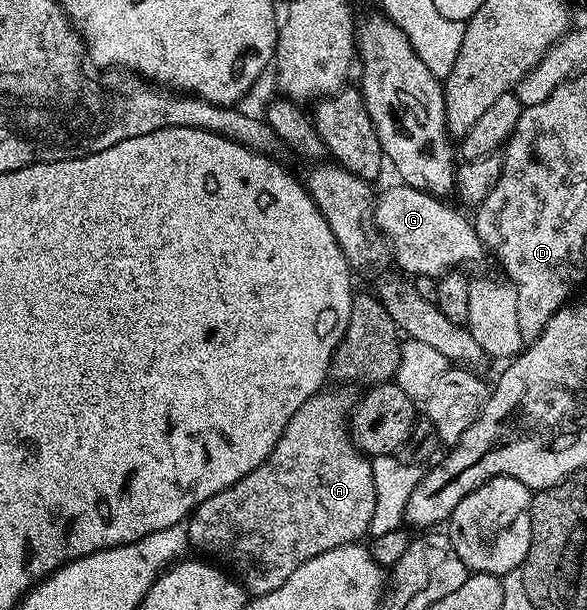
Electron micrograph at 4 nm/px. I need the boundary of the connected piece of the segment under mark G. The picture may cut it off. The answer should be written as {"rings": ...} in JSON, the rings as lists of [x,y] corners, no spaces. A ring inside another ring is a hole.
{"rings":[[[394,183],[391,189],[386,189],[383,193],[379,192],[377,194],[376,200],[374,202],[374,222],[378,225],[378,232],[386,238],[386,243],[390,247],[390,252],[392,254],[393,264],[398,264],[400,268],[406,272],[406,275],[428,275],[429,277],[441,277],[451,271],[457,270],[459,267],[466,267],[462,265],[470,265],[473,261],[478,261],[484,254],[484,246],[480,238],[478,238],[477,231],[474,230],[473,220],[469,216],[465,217],[462,213],[457,213],[450,205],[445,205],[447,202],[445,200],[439,199],[430,193],[421,193],[416,187],[411,185],[404,185],[401,183]]]}

